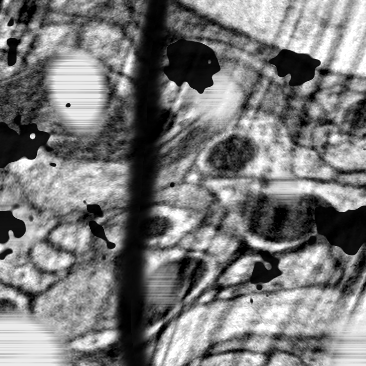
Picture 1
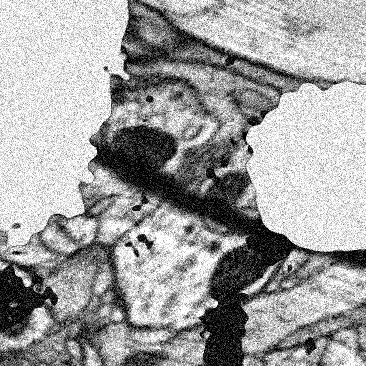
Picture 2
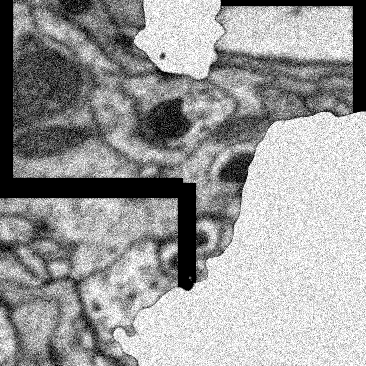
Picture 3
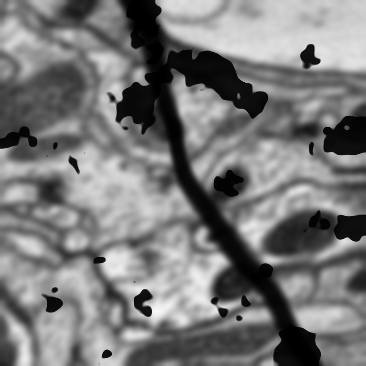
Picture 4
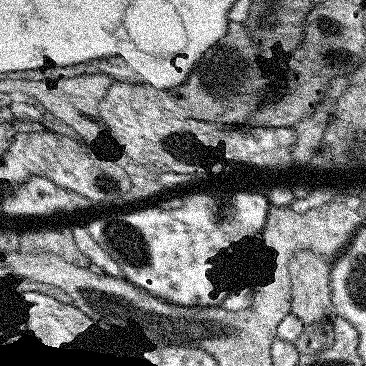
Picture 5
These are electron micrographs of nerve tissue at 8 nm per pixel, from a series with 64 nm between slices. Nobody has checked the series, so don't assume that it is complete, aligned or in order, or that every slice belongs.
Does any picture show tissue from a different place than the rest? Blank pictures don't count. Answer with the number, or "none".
none

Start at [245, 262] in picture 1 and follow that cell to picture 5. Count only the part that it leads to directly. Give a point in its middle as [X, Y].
[84, 243]

